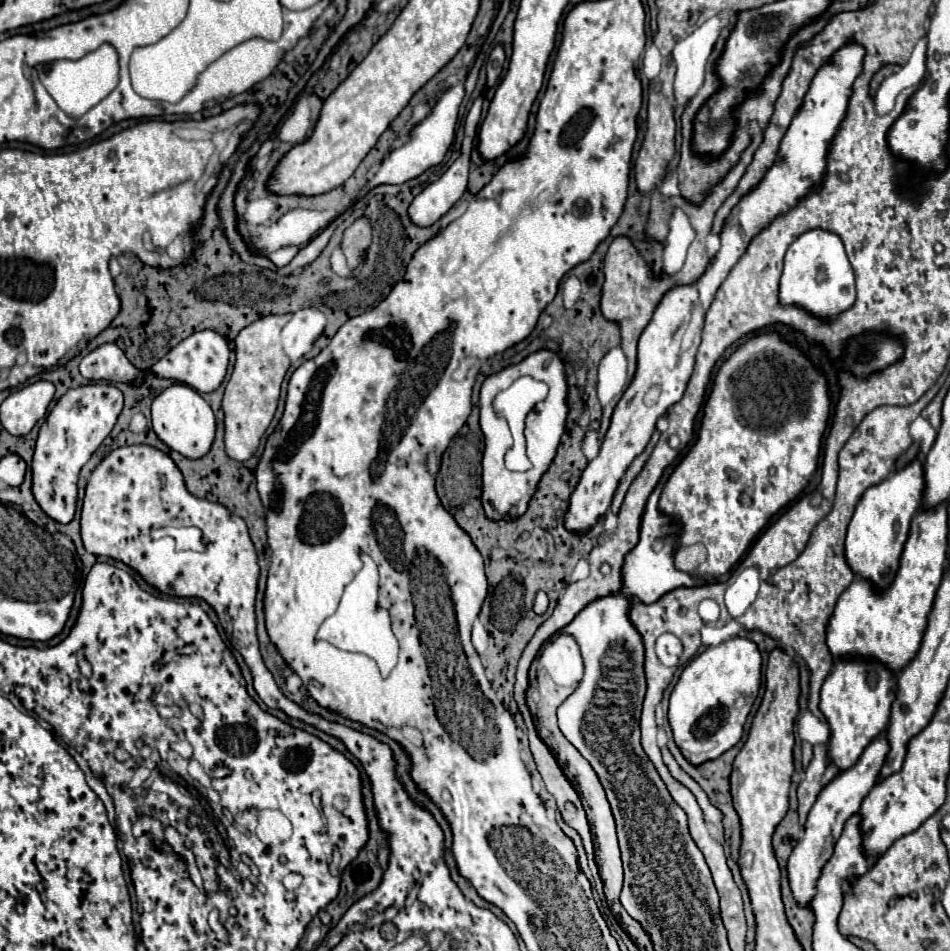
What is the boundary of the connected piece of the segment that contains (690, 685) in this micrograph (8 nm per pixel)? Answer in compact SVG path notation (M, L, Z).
M731 638L719 646L711 646L685 666L679 682L671 692L667 718L671 724L675 744L679 746L681 754L689 764L701 766L707 760L715 760L741 740L743 724L759 694L759 686L761 686L761 654L757 646L747 638Z

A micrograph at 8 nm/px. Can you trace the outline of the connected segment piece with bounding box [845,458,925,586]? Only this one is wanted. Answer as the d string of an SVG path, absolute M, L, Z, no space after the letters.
M919 458L863 492L845 538L845 560L857 578L869 578L873 586L885 586L885 582L893 578L897 558L901 558L901 546L905 546L905 538L909 538L909 522L921 508L923 494L925 470Z

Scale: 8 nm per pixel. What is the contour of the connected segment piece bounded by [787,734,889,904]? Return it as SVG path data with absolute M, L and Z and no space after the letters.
M885 734L881 738L875 738L867 748L865 752L861 754L861 758L857 760L855 766L851 766L849 770L841 772L839 776L835 776L819 794L817 802L813 804L811 812L809 812L809 818L805 822L805 832L803 832L803 838L797 842L791 858L789 858L789 884L791 884L791 890L797 898L799 904L809 904L813 894L815 894L815 882L821 874L821 868L823 864L831 858L833 854L833 846L837 842L837 838L841 836L843 832L843 824L859 810L861 806L861 800L865 798L865 794L875 786L877 782L877 774L881 770L881 764L885 760L889 752L889 744L885 740Z

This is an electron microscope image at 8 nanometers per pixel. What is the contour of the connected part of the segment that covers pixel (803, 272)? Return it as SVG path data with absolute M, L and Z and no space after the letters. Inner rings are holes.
M813 228L801 234L787 250L785 254L785 266L781 274L781 286L779 286L779 302L799 306L805 312L813 314L821 320L835 320L837 314L849 310L855 302L855 274L849 264L849 258L845 254L845 246L837 234L831 230ZM823 264L827 268L827 280L823 284L815 282L815 268Z

